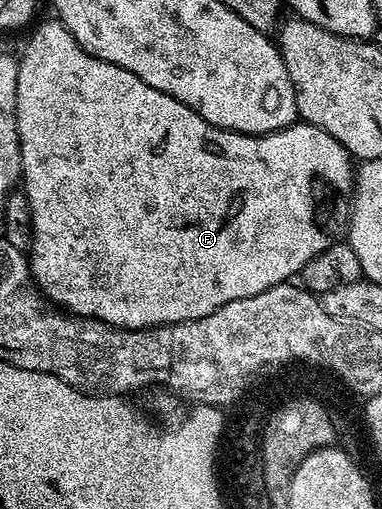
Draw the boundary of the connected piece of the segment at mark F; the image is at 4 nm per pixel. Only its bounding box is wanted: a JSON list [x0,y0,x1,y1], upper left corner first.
[16,21,356,329]

